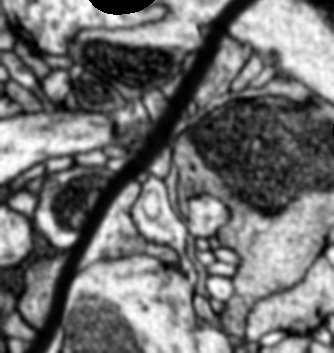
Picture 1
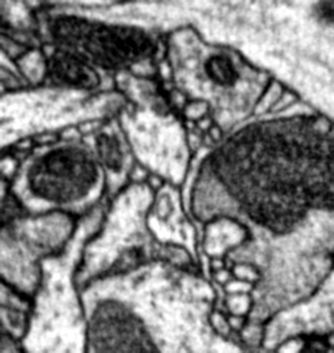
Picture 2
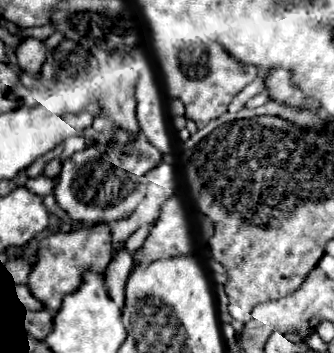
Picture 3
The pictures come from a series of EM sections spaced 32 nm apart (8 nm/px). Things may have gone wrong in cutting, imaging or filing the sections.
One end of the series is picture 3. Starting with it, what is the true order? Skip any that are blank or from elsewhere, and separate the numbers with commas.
3, 1, 2

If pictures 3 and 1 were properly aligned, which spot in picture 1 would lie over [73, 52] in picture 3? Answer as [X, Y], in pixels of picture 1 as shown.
[94, 83]

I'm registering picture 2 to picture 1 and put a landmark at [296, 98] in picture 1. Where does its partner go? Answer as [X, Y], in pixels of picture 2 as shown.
[309, 122]

